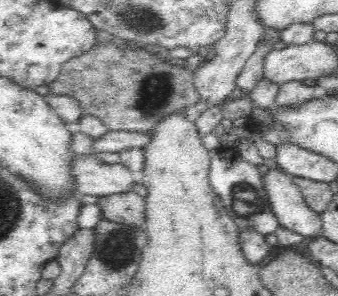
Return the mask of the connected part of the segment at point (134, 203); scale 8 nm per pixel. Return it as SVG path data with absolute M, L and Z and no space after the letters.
M133 190L97 197L96 203L100 206L102 219L128 224L134 228L144 227L145 201Z

